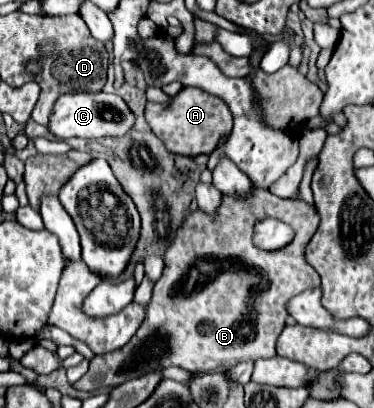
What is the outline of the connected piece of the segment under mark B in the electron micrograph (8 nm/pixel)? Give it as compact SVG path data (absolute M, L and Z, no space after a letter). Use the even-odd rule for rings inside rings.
M268 189L252 191L252 197L248 197L248 199L230 199L230 197L224 197L224 199L222 199L222 205L220 205L220 209L216 211L214 217L210 217L210 215L206 215L206 213L202 213L202 211L194 211L192 215L188 215L188 219L186 219L184 225L178 229L176 239L170 243L170 247L168 247L168 251L166 251L166 255L164 255L164 273L162 273L162 277L158 279L158 283L154 285L152 299L150 299L150 303L146 305L146 319L144 319L144 323L140 325L140 329L136 331L136 335L134 335L122 349L116 349L116 351L112 351L112 353L108 353L108 355L98 355L98 357L94 357L94 359L90 361L90 369L86 371L86 375L84 375L80 381L74 383L74 387L80 389L80 391L92 391L92 387L116 387L116 385L122 385L122 383L128 381L128 379L134 379L134 377L140 377L140 375L146 375L146 373L160 373L162 369L172 367L172 365L182 367L182 369L186 369L186 371L190 371L190 373L208 373L208 371L216 371L216 369L234 367L236 363L244 363L244 359L256 361L256 359L264 359L264 357L274 357L274 355L276 355L276 339L280 337L280 331L286 327L286 319L290 317L290 315L288 315L288 309L286 309L288 301L290 301L292 297L296 297L298 293L306 291L306 289L320 287L320 275L318 275L318 271L304 259L306 245L310 243L312 235L316 233L318 223L320 223L320 217L318 217L318 213L316 213L316 209L314 209L312 205L308 205L308 203L302 201L300 197L296 197L296 199L282 199L282 197L276 197L276 195L272 195ZM264 217L276 217L276 219L288 223L288 225L296 231L294 241L292 241L290 245L286 245L284 249L280 249L280 251L260 251L258 247L254 247L254 243L252 243L252 229L254 229L254 223L256 223L258 219L264 219Z

